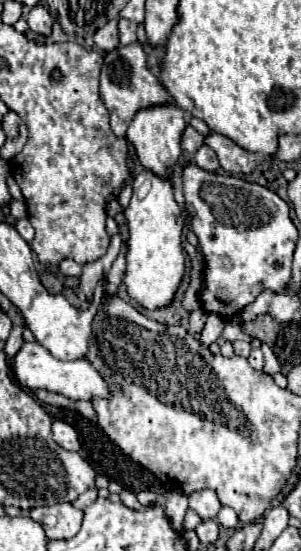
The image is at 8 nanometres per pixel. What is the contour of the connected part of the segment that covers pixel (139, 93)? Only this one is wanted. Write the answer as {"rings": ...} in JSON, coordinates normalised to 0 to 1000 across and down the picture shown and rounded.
{"rings":[[[442,76],[422,83],[389,83],[382,91],[349,98],[349,120],[336,123],[329,171],[369,207],[369,232],[375,232],[382,247],[395,247],[395,250],[415,250],[422,229],[435,225],[442,207],[462,196],[535,189],[548,181],[575,181],[555,171],[555,163],[528,152],[528,145],[488,127],[488,105],[482,105],[482,94],[462,76]]]}

